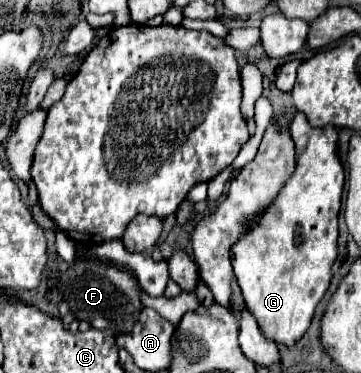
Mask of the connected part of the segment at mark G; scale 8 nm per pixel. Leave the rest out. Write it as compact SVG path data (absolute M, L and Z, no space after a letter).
M297 114L289 126L291 136L297 148L297 168L295 174L287 180L283 192L279 192L277 200L265 210L261 222L255 222L237 244L231 248L231 262L235 270L235 278L241 286L245 308L257 320L261 332L283 346L293 346L309 328L311 318L315 314L317 304L325 296L331 284L331 266L337 258L337 216L341 210L343 186L345 186L345 170L337 158L337 128L313 128L305 120L303 114Z

